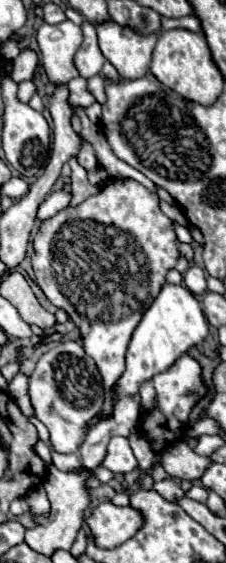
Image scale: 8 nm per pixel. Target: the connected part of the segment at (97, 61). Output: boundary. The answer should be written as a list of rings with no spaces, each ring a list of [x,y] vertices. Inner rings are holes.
[[[85,21],[81,29],[83,29],[83,37],[85,39],[83,39],[81,49],[75,55],[75,67],[79,69],[79,73],[83,77],[89,79],[89,77],[93,77],[93,75],[97,75],[101,71],[101,67],[105,63],[105,57],[103,57],[99,45],[97,45],[97,31],[95,31],[95,27],[89,21]]]

